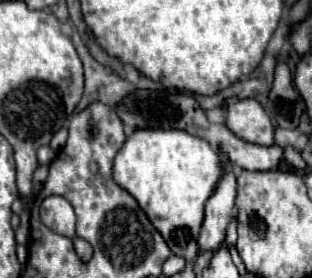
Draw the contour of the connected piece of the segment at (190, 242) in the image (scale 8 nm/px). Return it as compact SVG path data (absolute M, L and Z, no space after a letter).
M137 128L127 136L113 164L115 184L135 196L171 252L183 256L187 262L193 262L199 252L197 238L203 222L203 208L221 174L221 158L209 142L175 128Z

